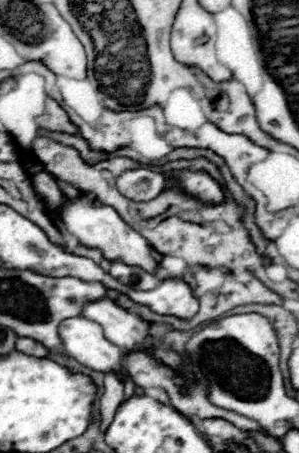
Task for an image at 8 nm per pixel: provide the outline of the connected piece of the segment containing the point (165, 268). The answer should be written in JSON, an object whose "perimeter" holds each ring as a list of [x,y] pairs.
{"perimeter":[[[163,256],[159,263],[156,276],[160,280],[164,280],[171,277],[179,277],[185,271],[196,274],[200,272],[200,269],[190,268],[186,263],[176,260],[176,258],[171,256]]]}

